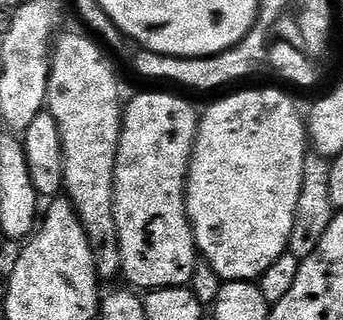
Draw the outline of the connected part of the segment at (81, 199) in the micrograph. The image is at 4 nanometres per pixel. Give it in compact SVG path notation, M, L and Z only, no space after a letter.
M63 32L52 46L50 86L46 92L46 104L48 111L56 119L62 140L65 196L78 213L80 223L88 235L98 276L106 282L112 280L114 276L117 278L122 272L120 235L114 218L114 168L118 154L118 140L122 134L124 96L122 97L122 89L118 86L118 77L114 74L114 65L106 58L107 50L93 36L85 32L65 33Z

